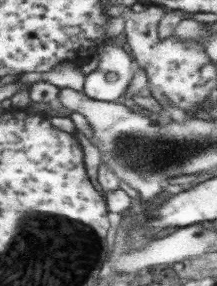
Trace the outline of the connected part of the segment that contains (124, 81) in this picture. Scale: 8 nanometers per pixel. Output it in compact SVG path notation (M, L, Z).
M110 43L98 47L95 54L100 56L100 62L95 71L85 76L83 92L98 101L117 101L134 79L134 61L124 49Z

